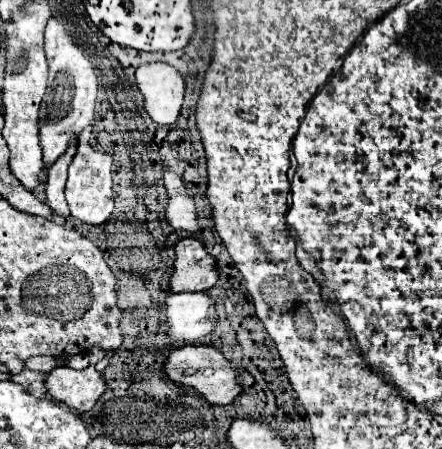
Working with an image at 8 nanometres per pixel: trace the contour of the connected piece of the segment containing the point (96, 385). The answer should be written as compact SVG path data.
M93 365L81 371L75 371L69 367L57 367L55 371L49 373L45 385L53 399L69 405L79 413L91 411L97 399L107 389L103 375L97 373Z

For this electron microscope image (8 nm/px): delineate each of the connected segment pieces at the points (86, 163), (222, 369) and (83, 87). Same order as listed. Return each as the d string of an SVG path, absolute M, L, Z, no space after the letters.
M87 133L79 137L79 149L69 165L69 179L67 179L67 203L71 209L71 215L75 219L81 219L91 225L105 223L113 213L113 193L111 193L111 155L99 153L89 145Z
M187 345L183 349L173 349L165 363L165 371L173 383L181 383L197 389L211 405L229 405L235 401L235 397L243 393L235 367L231 365L229 359L223 357L219 349L211 345Z
M51 17L45 29L45 53L49 61L49 87L41 105L41 147L43 147L43 163L55 163L65 149L69 147L69 141L73 137L79 137L79 133L95 123L93 119L93 107L95 97L99 91L99 79L95 65L81 53L81 49L75 45L75 41L69 37L67 25L61 19Z

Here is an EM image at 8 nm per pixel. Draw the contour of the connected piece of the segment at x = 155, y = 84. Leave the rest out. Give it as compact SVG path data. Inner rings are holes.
M167 63L141 65L135 77L151 119L175 127L185 99L185 77Z

